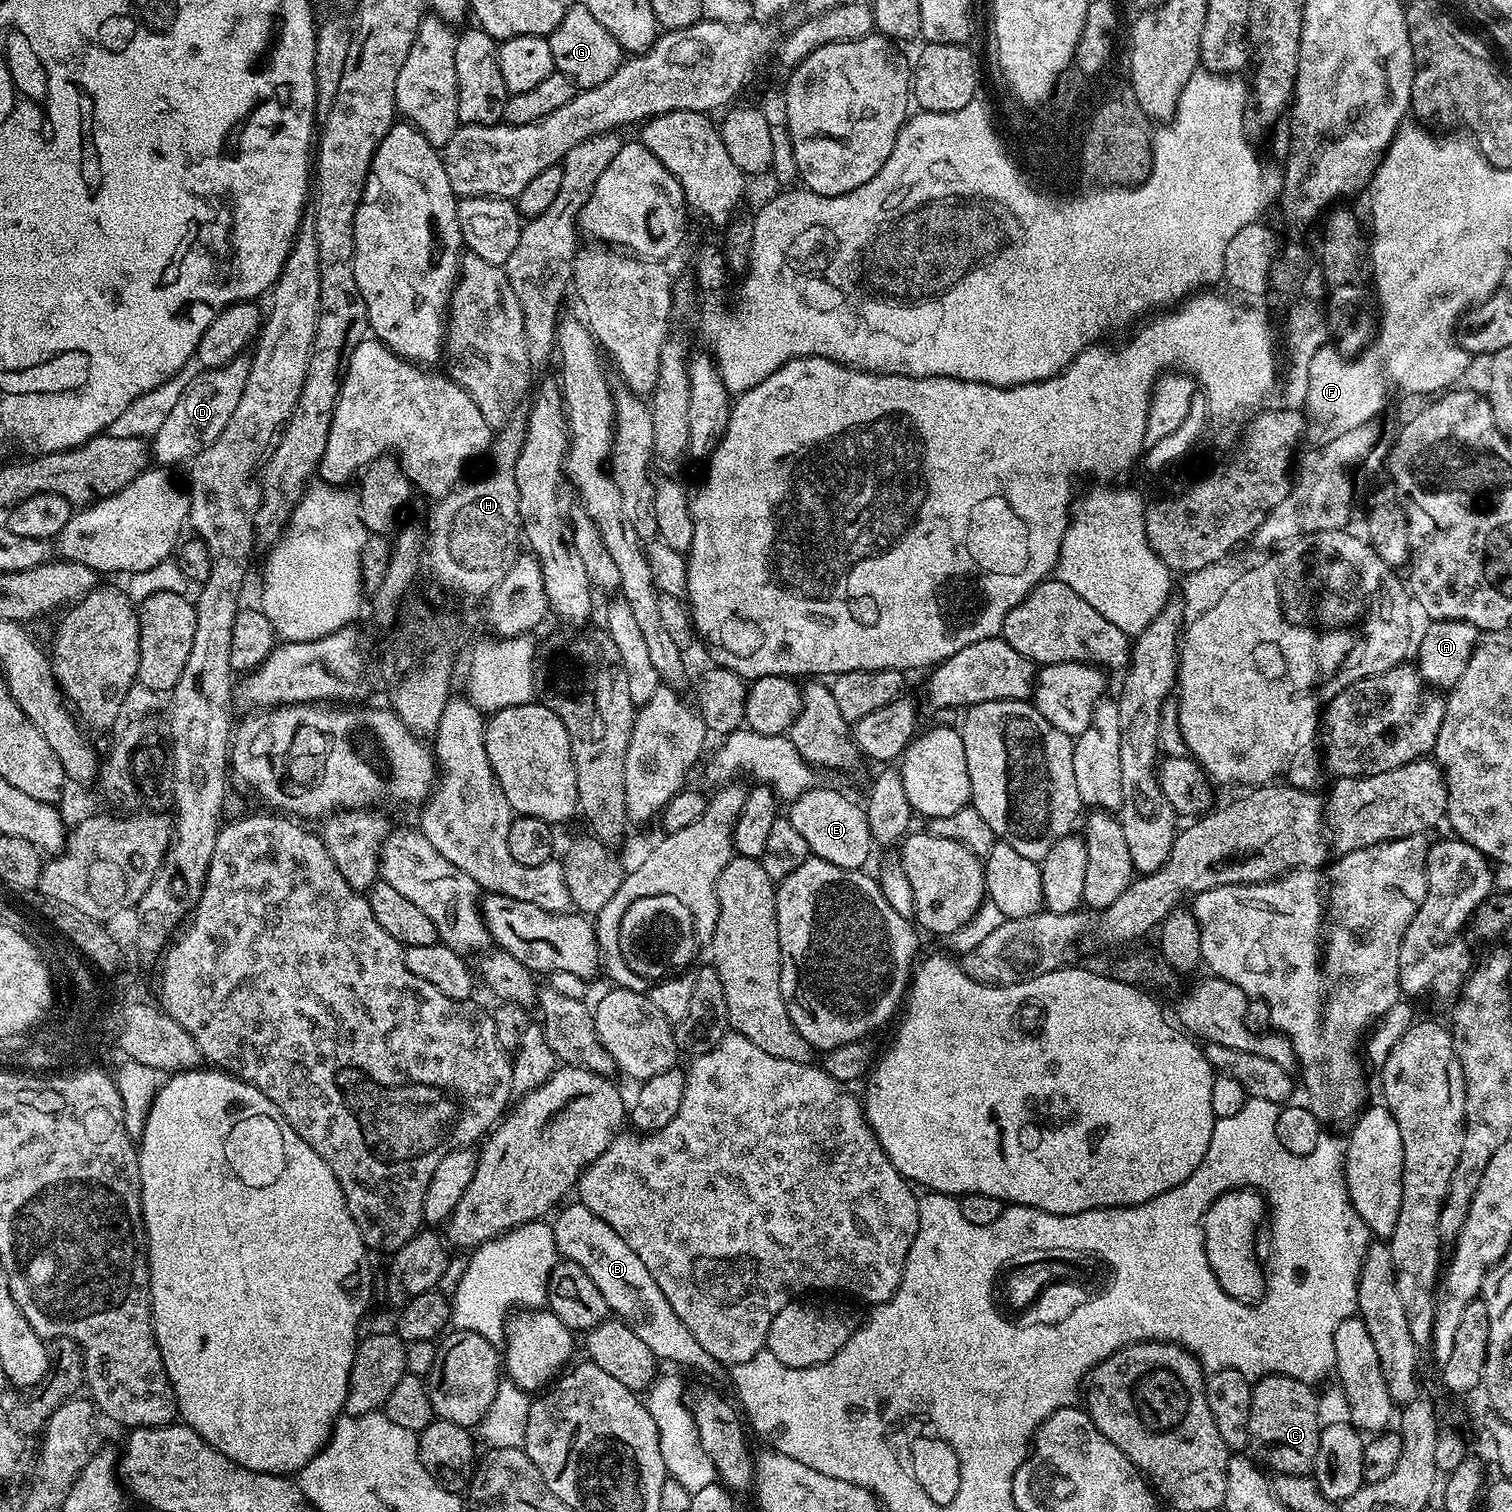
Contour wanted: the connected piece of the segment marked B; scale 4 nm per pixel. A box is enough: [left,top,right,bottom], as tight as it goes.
[552,1202,728,1378]

